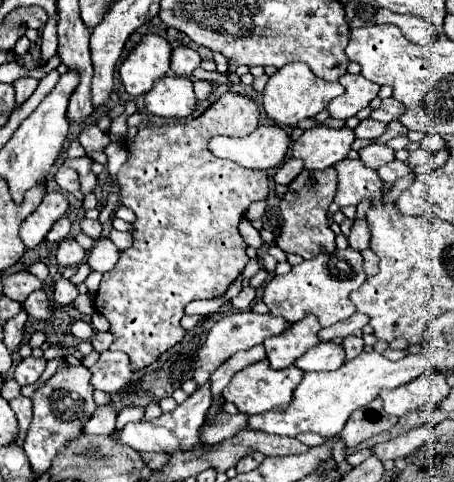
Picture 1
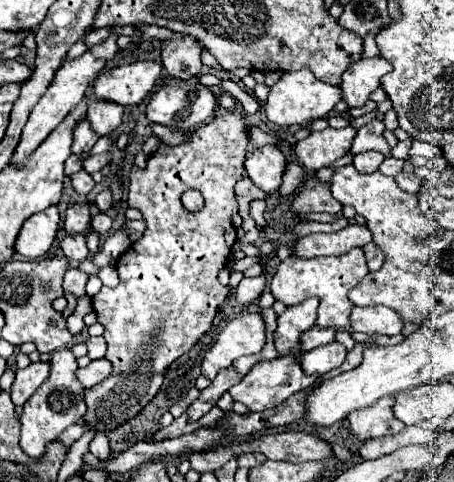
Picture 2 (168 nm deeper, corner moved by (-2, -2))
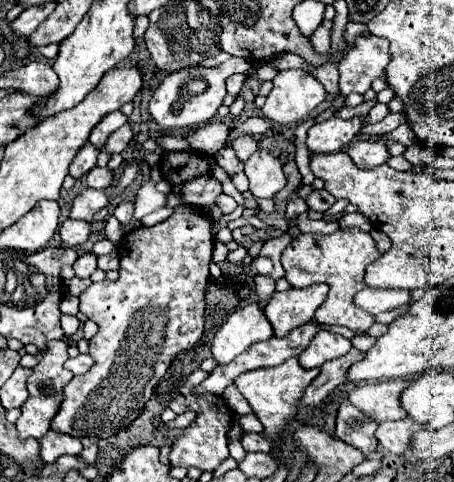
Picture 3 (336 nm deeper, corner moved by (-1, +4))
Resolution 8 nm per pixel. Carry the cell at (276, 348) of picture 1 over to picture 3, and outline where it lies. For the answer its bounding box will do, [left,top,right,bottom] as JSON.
[263,282,329,336]

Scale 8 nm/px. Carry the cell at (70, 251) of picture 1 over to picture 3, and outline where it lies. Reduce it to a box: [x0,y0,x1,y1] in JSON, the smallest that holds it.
[59,218,91,248]

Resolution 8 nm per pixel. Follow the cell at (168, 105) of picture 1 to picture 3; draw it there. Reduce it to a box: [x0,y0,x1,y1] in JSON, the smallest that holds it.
[149,58,251,130]

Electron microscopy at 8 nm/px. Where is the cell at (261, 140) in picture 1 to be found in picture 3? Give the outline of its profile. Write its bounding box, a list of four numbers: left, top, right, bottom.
[245,152,287,198]

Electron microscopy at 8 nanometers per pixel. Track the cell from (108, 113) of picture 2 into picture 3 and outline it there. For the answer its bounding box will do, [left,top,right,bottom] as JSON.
[89,110,127,150]

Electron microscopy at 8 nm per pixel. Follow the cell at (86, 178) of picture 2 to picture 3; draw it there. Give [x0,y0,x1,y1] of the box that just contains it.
[87,168,113,188]

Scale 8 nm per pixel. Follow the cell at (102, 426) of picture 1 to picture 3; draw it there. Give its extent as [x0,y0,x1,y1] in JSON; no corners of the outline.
[41,430,81,464]

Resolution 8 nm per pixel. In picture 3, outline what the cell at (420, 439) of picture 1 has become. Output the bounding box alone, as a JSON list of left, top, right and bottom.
[375,416,429,454]

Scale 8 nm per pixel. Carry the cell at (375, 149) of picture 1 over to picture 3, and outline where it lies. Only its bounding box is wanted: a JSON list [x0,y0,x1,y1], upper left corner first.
[347,140,391,168]

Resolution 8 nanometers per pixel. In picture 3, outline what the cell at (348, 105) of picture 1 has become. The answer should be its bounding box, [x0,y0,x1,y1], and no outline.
[337,34,391,94]

